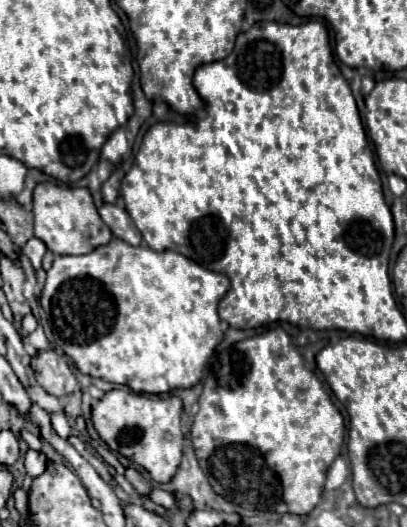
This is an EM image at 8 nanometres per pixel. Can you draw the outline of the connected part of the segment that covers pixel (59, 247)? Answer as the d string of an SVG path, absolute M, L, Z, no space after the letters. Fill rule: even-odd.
M42 182L34 188L34 236L40 238L48 250L54 254L88 254L94 250L92 226L96 220L96 248L112 240L110 228L102 222L90 190L88 188L70 188L54 182Z

